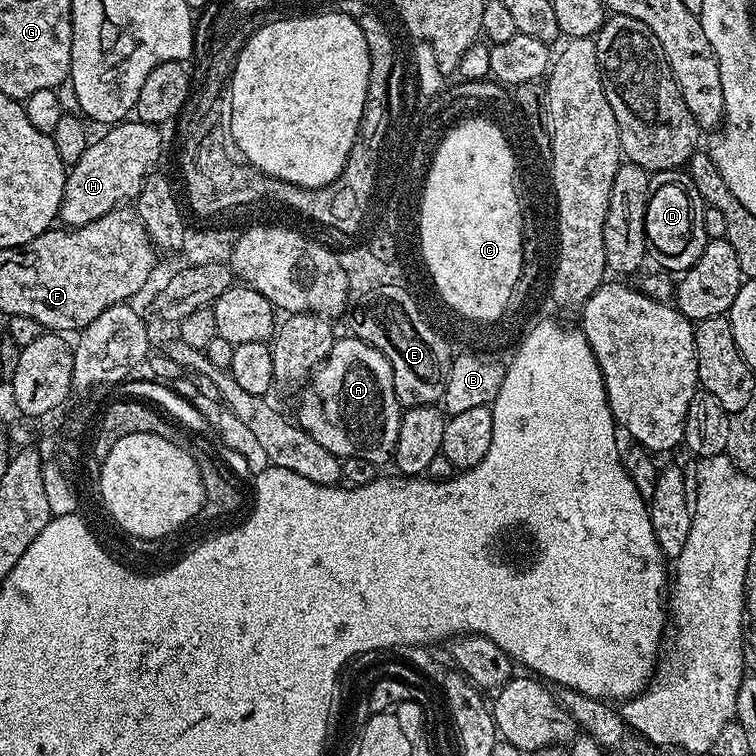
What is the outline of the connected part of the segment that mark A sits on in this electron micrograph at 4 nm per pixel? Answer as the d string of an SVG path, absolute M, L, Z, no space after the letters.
M351 334L345 336L345 340L337 339L333 343L330 354L312 373L303 389L305 392L300 400L300 409L294 416L300 427L310 434L310 438L326 446L330 454L337 458L366 458L380 466L383 465L383 460L393 459L400 429L402 409L394 394L394 374L390 370L390 362L386 362L386 358L381 352L374 350L374 346L357 340Z

